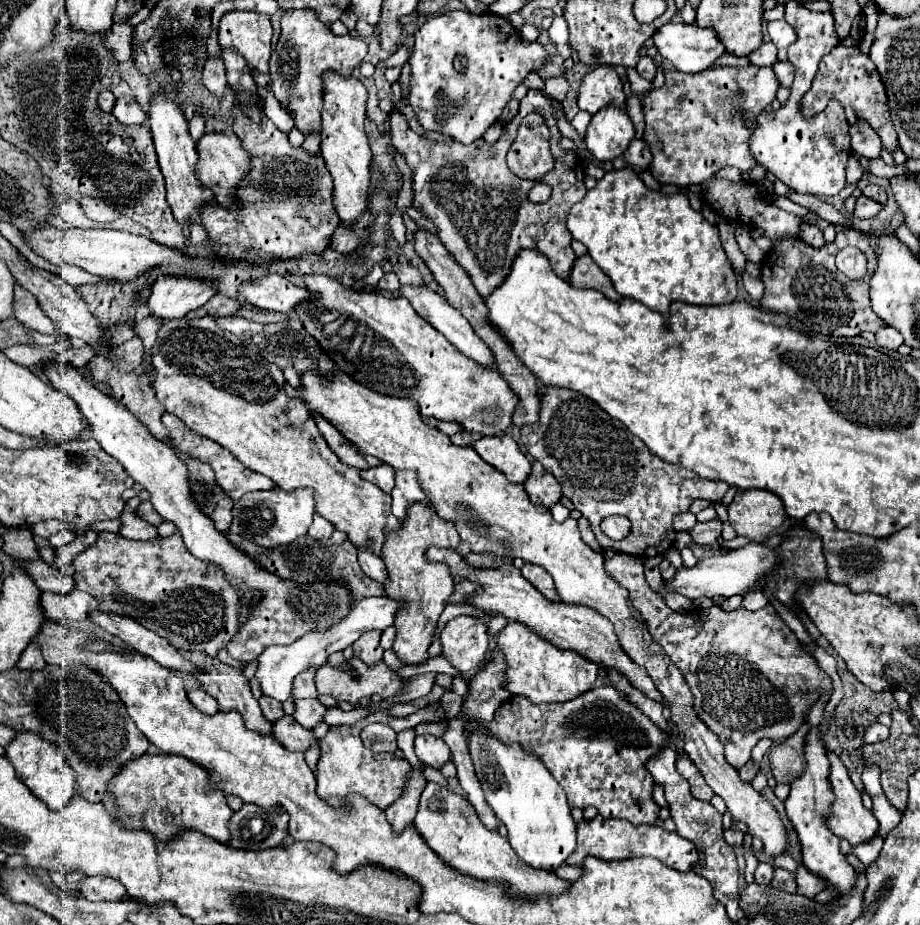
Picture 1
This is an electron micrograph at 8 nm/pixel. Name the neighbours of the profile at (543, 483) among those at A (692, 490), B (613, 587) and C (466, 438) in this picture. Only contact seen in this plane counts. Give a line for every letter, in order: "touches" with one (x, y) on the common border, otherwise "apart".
A: touches (551, 474)
B: touches (530, 499)
C: apart

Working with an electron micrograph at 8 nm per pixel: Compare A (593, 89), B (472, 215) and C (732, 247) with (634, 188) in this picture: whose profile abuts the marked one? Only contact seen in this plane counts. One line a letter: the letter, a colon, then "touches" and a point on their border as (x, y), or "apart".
A: apart
B: touches (568, 215)
C: touches (724, 249)

